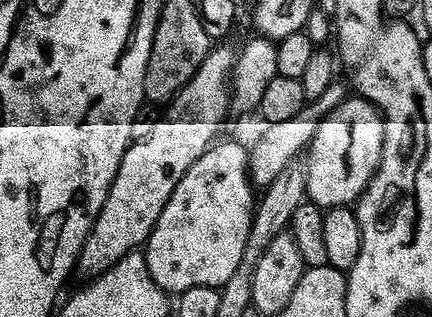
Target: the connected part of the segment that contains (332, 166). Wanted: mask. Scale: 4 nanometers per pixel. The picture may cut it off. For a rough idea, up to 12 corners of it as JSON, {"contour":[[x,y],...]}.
{"contour":[[346,98],[304,161],[318,208],[352,205],[377,173],[385,121]]}

